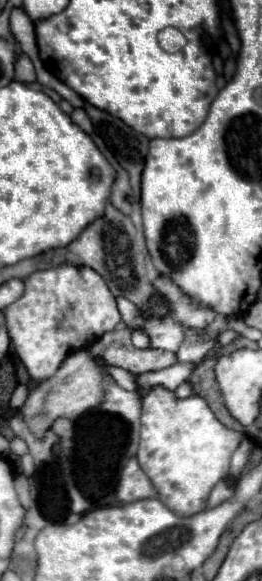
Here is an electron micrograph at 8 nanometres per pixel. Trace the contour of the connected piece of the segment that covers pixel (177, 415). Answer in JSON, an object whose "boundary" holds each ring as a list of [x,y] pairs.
{"boundary":[[[155,385],[149,389],[149,393],[143,397],[143,413],[141,413],[141,441],[137,459],[141,469],[147,473],[151,483],[155,485],[155,491],[159,493],[159,501],[163,501],[173,513],[179,517],[191,517],[205,509],[207,497],[217,481],[227,477],[229,473],[229,461],[233,451],[239,447],[243,435],[227,429],[215,413],[209,409],[203,397],[187,397],[177,399],[173,391],[165,389],[163,385]]]}

